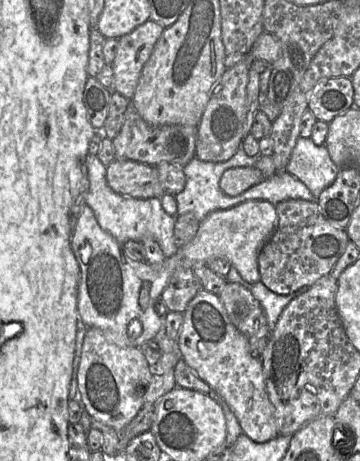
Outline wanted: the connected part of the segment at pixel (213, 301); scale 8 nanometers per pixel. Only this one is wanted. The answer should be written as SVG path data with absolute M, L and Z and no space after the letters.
M200 290L183 316L177 338L182 359L227 403L249 439L264 443L278 437L274 407L266 391L263 361L252 354L247 337L231 322L219 296Z

